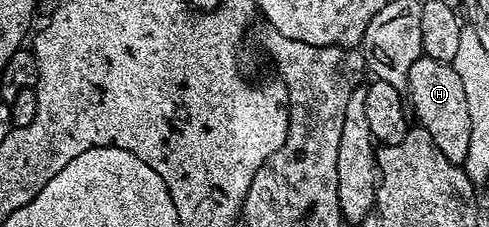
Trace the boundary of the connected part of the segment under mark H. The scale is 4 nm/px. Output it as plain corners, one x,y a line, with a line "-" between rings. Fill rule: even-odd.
420,58
408,71
404,88
408,105
416,118
417,126
425,127
434,139
436,149
448,157
448,161
462,165
468,157
468,144
472,141
472,117
468,117
468,97
464,97
464,85
453,65

